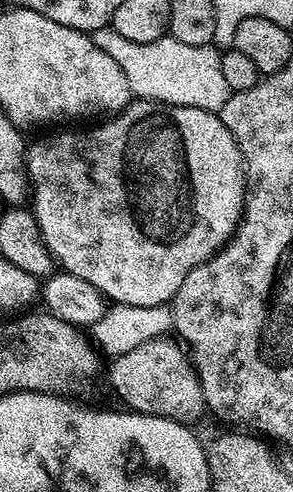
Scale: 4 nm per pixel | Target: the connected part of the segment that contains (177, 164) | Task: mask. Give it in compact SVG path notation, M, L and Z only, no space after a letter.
M134 99L129 103L122 112L116 113L112 118L106 119L104 122L98 123L94 132L61 132L65 130L57 130L54 136L45 136L42 140L37 140L28 145L25 154L25 170L29 173L29 183L31 185L31 211L37 220L37 226L41 231L42 242L45 244L54 261L64 271L75 274L75 278L83 278L83 282L91 282L91 286L95 286L101 291L106 301L113 304L126 304L133 307L153 307L160 304L168 305L175 293L179 290L179 286L183 286L183 278L187 278L187 274L191 274L191 270L195 266L199 266L203 262L207 262L217 252L228 244L229 239L233 236L233 231L237 228L237 223L241 220L241 211L245 205L245 163L241 157L239 146L235 142L235 138L231 134L231 130L227 130L227 126L223 126L220 115L215 112L208 112L202 108L192 108L191 106L179 106L178 104L158 104L156 100Z

